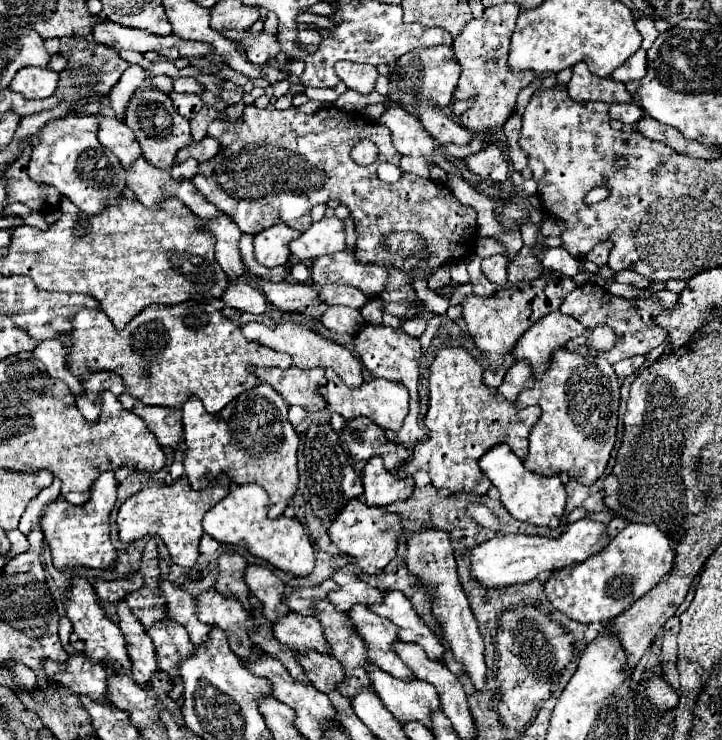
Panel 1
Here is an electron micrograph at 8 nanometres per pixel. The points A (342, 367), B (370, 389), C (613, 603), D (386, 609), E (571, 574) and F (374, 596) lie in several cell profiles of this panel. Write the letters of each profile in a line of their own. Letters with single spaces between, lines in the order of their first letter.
A
B
C E
D
F

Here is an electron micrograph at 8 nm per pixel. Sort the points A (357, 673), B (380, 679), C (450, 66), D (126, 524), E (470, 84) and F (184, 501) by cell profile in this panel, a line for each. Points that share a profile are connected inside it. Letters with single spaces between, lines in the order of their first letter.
A
B
C
D F
E

